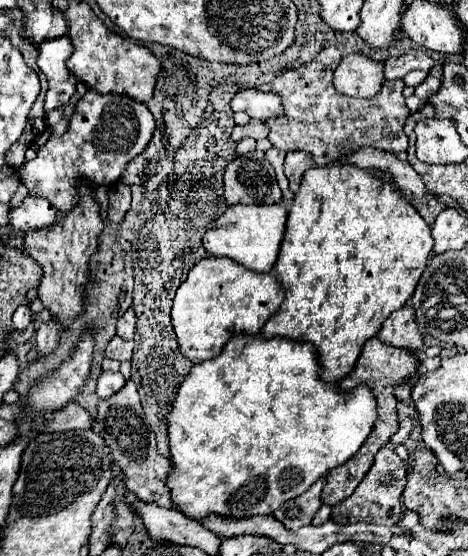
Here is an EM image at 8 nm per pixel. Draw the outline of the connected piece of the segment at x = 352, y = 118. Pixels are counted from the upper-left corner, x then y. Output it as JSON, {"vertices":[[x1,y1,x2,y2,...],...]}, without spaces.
{"vertices":[[324,48,312,62,302,64,274,78,270,84,256,86,262,92,276,92,282,96,284,116,266,120,270,130,268,140,282,152,304,150,314,156,318,166,330,164,352,148,380,148,386,152,404,152,408,148,408,136,404,134,404,122,410,116,402,96,404,80,392,80,382,86,374,98,352,98,338,94,332,76,338,64,338,48]]}

